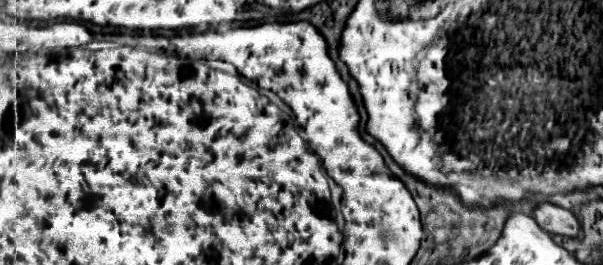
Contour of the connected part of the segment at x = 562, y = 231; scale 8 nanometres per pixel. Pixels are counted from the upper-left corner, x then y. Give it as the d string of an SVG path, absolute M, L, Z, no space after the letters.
M540 203L534 209L534 219L548 233L558 233L558 235L566 235L566 237L580 235L578 219L574 217L574 213L558 207L558 205Z

